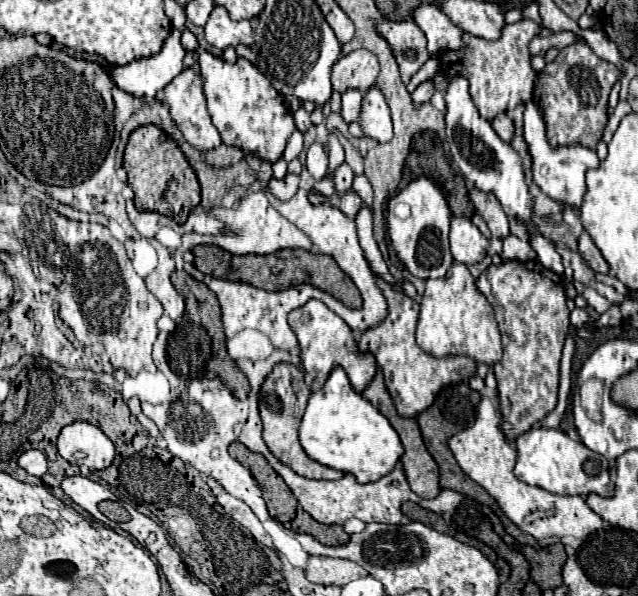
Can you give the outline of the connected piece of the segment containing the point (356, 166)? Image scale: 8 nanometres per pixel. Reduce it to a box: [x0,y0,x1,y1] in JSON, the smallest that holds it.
[335,130,363,174]

